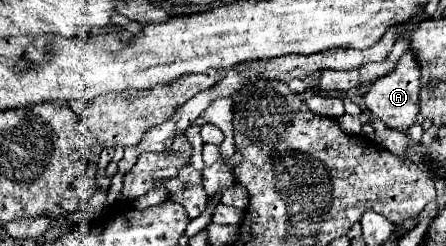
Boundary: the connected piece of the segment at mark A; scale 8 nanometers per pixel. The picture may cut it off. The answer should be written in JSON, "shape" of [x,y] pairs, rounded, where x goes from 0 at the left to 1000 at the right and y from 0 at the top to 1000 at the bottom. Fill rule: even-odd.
{"shape":[[[908,211],[886,276],[827,358],[818,382],[818,431],[877,528],[913,537],[930,504],[939,463],[939,260],[930,260],[930,228],[922,228],[922,211]]]}

